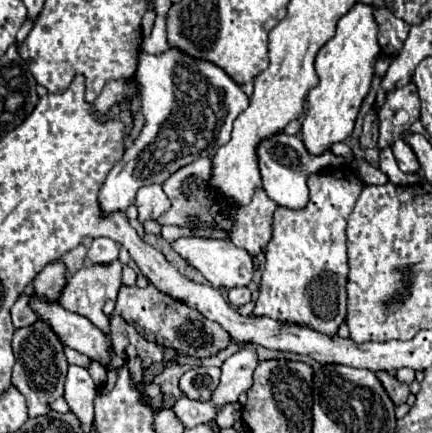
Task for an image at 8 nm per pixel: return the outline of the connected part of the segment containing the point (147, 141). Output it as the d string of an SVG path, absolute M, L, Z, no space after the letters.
M173 46L159 56L143 50L135 76L141 86L145 124L99 190L99 208L105 216L125 212L135 204L135 194L141 186L163 184L171 174L197 160L201 154L211 158L217 148L231 140L233 122L249 106L249 96L223 68L209 60L191 58L187 52Z

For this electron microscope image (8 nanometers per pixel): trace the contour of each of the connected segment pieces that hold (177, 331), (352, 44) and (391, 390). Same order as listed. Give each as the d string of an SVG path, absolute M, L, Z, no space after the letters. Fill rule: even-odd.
M149 284L147 288L123 286L119 292L119 298L117 298L115 314L119 314L125 322L133 324L147 342L153 342L153 344L165 346L165 348L173 348L175 352L189 354L195 360L215 356L231 344L231 340L229 340L231 336L217 322L205 320L205 316L201 312L159 292L153 284Z
M357 2L339 20L337 34L319 50L315 58L319 84L307 94L307 110L299 134L311 156L319 156L331 150L333 144L343 142L353 132L361 102L371 88L373 66L379 54L381 50L377 44L377 24L373 18L373 6Z
M377 372L377 378L381 380L381 384L385 386L387 394L391 396L391 400L395 404L403 404L409 396L409 386L405 382L399 382L395 376L391 376L389 372Z

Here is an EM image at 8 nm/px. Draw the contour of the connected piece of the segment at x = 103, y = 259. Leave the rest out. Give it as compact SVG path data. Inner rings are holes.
M95 238L87 250L87 258L93 264L111 264L119 258L119 246L109 238Z

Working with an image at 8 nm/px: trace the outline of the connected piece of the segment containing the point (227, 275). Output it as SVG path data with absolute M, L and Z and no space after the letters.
M177 238L171 242L171 248L197 272L201 272L213 288L237 288L247 286L253 278L253 260L243 250L237 248L233 242L227 240L205 240L205 238Z

